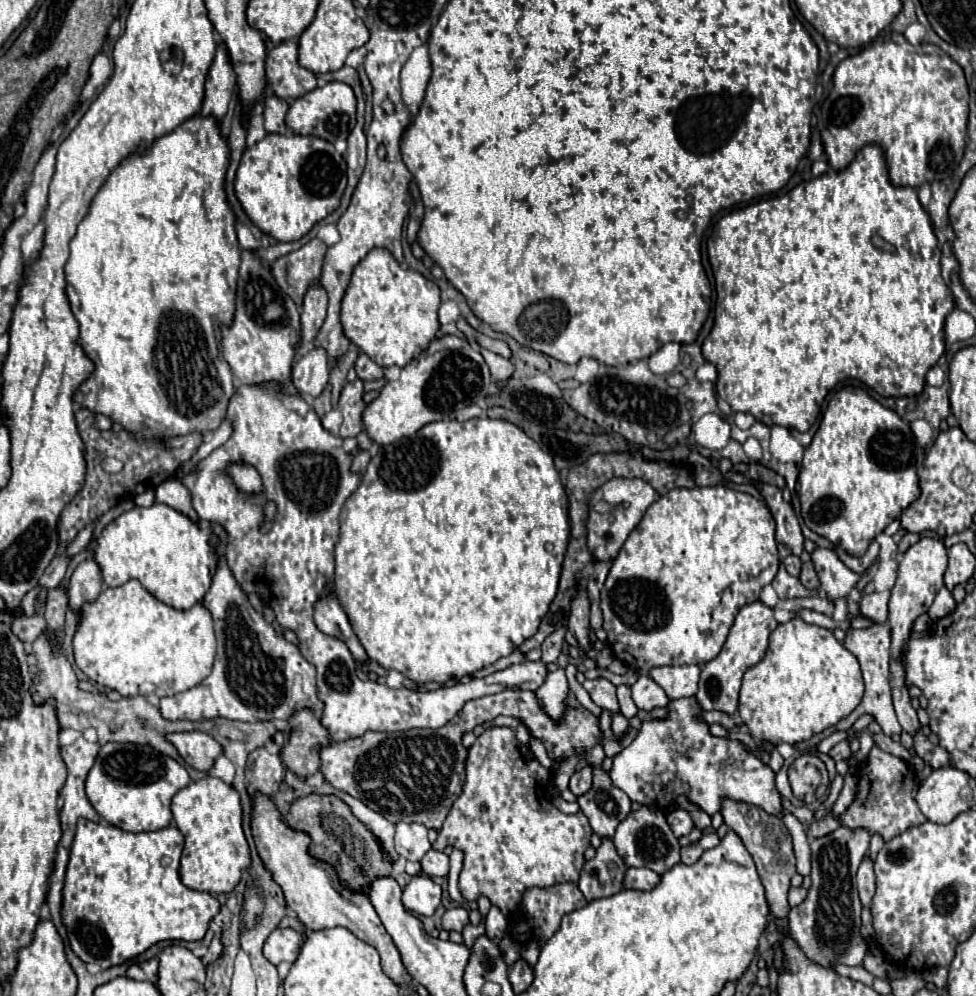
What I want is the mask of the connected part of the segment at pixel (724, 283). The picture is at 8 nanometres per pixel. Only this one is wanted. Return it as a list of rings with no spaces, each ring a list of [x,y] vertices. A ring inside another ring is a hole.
[[[866,145],[858,151],[856,159],[844,169],[828,173],[794,187],[790,193],[782,197],[768,197],[762,201],[756,201],[748,205],[746,209],[736,209],[722,217],[716,223],[714,235],[712,235],[712,251],[710,253],[710,265],[714,271],[714,283],[716,283],[716,307],[714,307],[714,327],[706,341],[702,343],[702,355],[708,363],[716,365],[718,369],[718,381],[716,381],[716,393],[720,399],[728,401],[732,411],[738,413],[750,413],[756,421],[772,427],[782,425],[788,429],[808,431],[812,423],[818,419],[822,403],[828,395],[828,391],[844,379],[858,379],[872,387],[882,397],[910,397],[920,395],[924,389],[924,377],[926,371],[938,363],[946,349],[944,339],[944,319],[954,309],[954,297],[950,289],[944,285],[940,277],[940,247],[930,223],[928,213],[922,209],[916,189],[912,187],[894,187],[888,179],[886,159],[884,151],[878,145]],[[878,243],[890,243],[894,251],[880,249]]]

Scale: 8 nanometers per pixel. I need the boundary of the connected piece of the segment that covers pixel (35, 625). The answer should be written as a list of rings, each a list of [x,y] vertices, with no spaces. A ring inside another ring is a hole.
[[[16,617],[12,623],[12,631],[24,643],[34,643],[46,631],[46,619],[44,617]]]

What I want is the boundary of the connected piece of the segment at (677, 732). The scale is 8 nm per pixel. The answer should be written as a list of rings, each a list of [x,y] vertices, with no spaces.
[[[696,697],[670,701],[666,711],[668,715],[664,719],[642,721],[636,739],[612,757],[610,777],[618,789],[632,801],[662,811],[672,809],[676,797],[684,795],[708,815],[720,811],[722,799],[756,805],[776,817],[784,815],[786,809],[774,785],[774,771],[754,757],[744,743],[728,737],[714,737],[708,731],[708,723],[700,719],[702,707]]]

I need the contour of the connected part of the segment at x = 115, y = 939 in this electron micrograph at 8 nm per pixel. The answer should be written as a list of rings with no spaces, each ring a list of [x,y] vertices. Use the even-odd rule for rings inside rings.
[[[78,819],[78,829],[74,835],[64,883],[62,919],[68,929],[72,951],[90,969],[106,969],[134,959],[158,941],[200,941],[206,935],[208,923],[218,913],[220,903],[212,893],[192,891],[182,885],[178,873],[182,845],[184,835],[174,825],[158,831],[130,833],[108,823]]]

